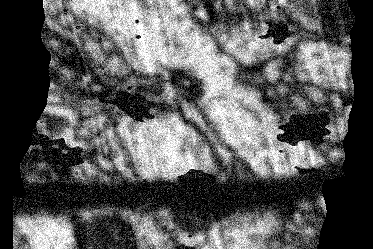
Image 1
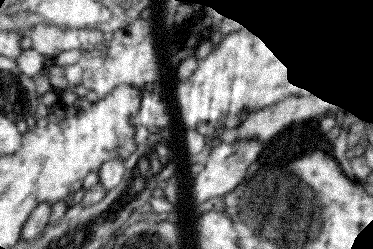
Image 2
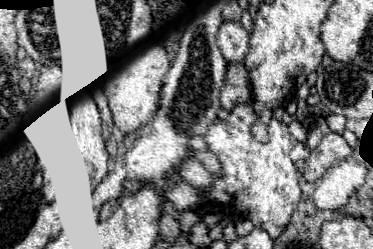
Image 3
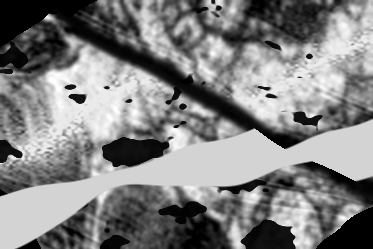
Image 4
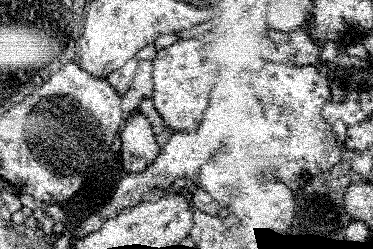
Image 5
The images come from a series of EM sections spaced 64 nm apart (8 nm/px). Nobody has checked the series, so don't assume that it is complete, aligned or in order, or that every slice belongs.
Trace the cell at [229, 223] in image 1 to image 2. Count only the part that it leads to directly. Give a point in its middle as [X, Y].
[311, 210]

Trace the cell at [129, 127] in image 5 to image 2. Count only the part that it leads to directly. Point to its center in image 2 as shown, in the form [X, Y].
[225, 172]

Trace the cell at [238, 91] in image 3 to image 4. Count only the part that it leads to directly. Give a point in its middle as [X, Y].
[210, 56]

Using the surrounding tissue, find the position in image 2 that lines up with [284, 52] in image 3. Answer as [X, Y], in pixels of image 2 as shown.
[65, 145]

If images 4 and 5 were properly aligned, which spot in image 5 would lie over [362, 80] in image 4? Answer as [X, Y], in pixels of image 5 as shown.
[346, 171]

